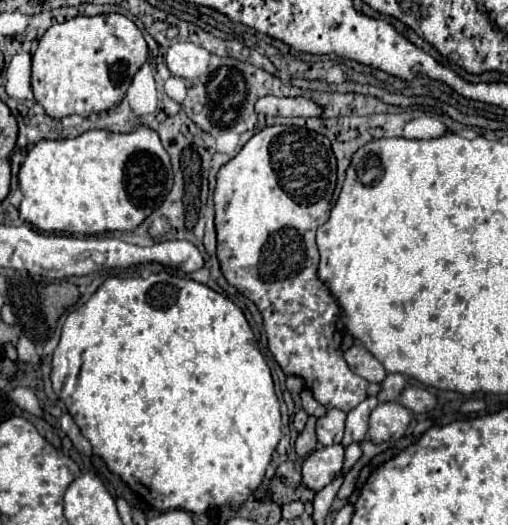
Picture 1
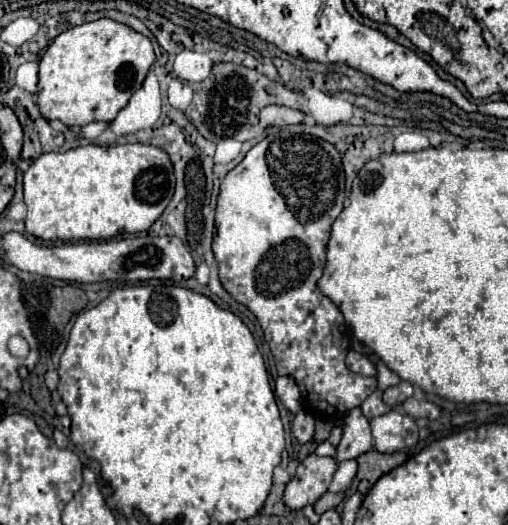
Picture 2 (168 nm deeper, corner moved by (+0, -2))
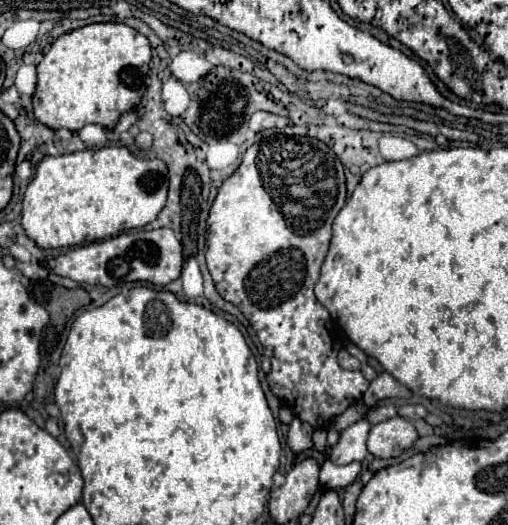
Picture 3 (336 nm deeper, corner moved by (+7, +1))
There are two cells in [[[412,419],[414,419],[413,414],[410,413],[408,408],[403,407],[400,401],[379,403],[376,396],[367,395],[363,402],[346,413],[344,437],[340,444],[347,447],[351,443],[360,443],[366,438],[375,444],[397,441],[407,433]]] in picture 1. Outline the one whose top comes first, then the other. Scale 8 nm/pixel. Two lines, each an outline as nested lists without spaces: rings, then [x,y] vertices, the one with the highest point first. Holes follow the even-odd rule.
[[[368,396],[357,407],[346,413],[344,437],[340,444],[344,447],[351,443],[360,443],[368,435],[368,420],[371,412],[379,405],[376,396]]]
[[[400,401],[379,403],[369,416],[367,440],[375,444],[397,441],[407,433],[412,419],[413,414]]]

